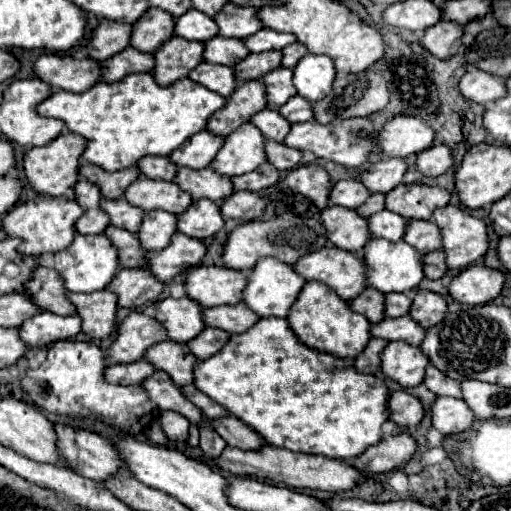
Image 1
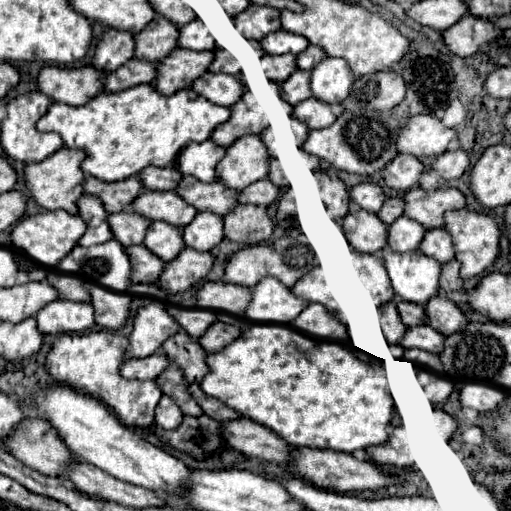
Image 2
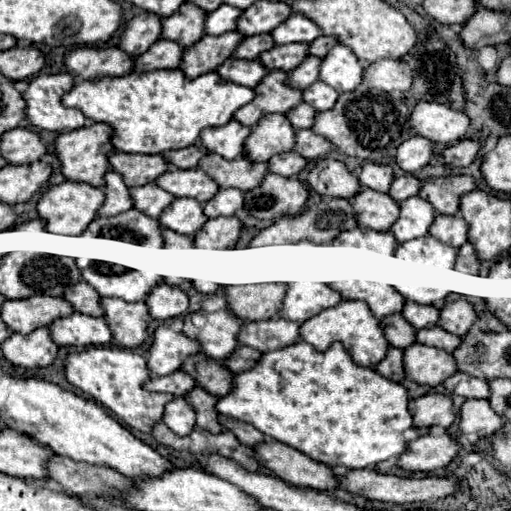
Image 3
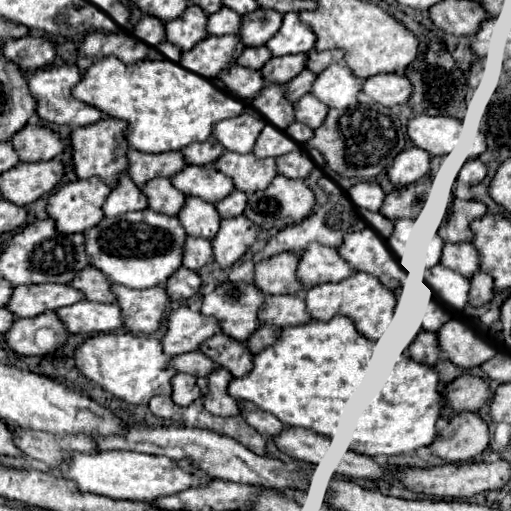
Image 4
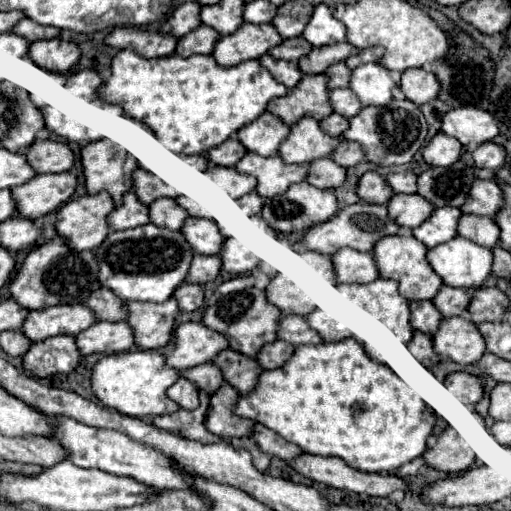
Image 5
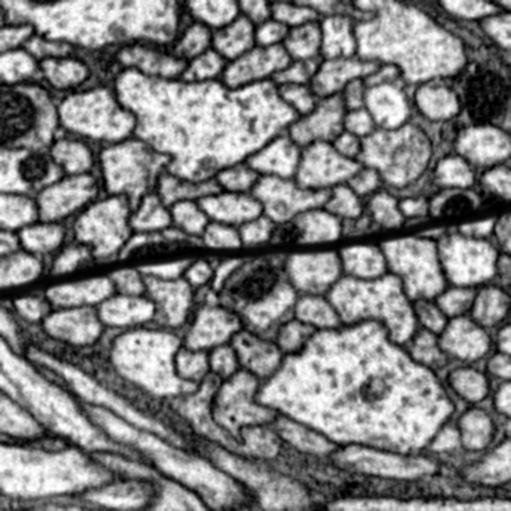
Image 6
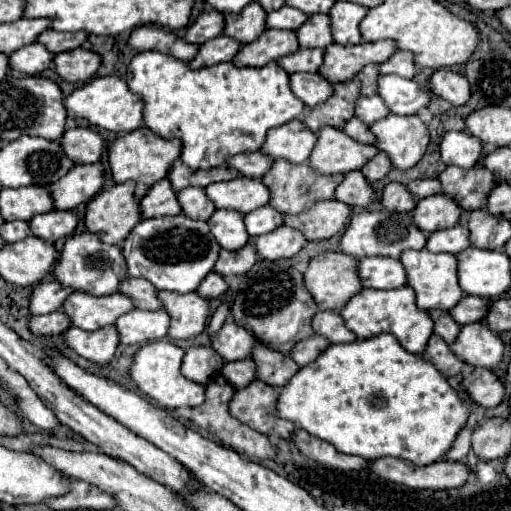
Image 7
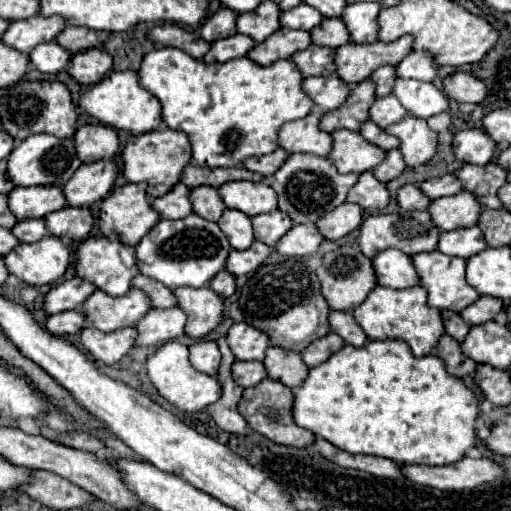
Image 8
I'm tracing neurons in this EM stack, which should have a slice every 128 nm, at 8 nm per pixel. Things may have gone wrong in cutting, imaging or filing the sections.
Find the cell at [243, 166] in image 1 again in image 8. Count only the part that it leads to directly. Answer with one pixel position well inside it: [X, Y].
[351, 154]

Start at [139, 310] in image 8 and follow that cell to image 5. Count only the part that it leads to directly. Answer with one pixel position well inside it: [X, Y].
[39, 326]

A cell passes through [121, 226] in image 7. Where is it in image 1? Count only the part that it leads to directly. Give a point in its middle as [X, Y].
[47, 225]

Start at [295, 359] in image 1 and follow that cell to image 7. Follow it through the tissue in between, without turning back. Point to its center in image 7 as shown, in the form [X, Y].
[371, 400]

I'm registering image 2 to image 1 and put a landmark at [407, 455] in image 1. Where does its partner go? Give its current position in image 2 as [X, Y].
[398, 450]

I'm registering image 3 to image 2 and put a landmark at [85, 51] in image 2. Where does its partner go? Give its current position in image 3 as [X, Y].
[97, 36]

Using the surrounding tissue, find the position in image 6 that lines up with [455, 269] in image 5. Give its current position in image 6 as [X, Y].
[445, 267]

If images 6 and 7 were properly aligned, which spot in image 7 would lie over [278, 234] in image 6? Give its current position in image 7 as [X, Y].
[274, 219]

